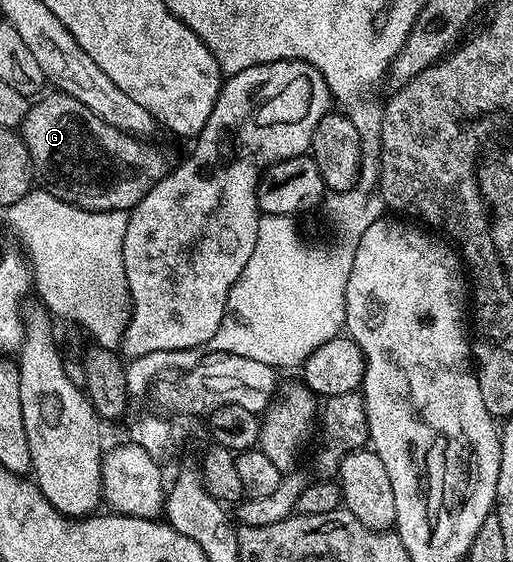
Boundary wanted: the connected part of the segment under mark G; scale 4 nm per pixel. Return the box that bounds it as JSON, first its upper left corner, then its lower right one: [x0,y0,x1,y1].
[22,90,170,212]

